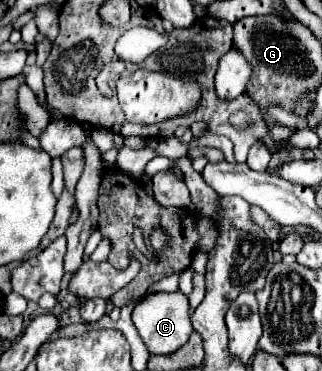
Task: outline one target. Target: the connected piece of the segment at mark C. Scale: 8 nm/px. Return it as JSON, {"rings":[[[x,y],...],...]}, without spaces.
{"rings":[[[152,292],[146,294],[132,312],[134,326],[138,328],[150,354],[172,354],[184,346],[194,332],[192,320],[188,314],[188,298],[182,292]]]}

